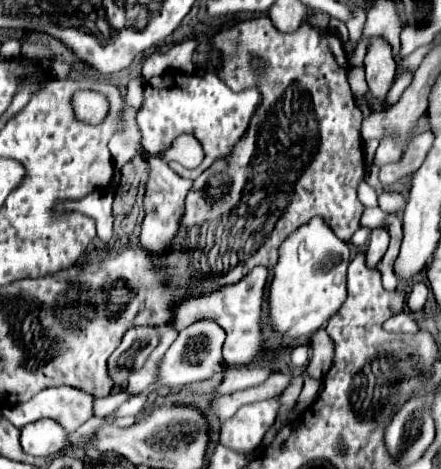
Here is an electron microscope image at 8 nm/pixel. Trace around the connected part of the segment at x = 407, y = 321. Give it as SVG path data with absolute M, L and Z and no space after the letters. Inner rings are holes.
M403 310L395 316L391 316L389 320L385 320L383 328L387 332L403 332L403 334L415 334L419 330L419 324L415 322L413 314L409 310Z

